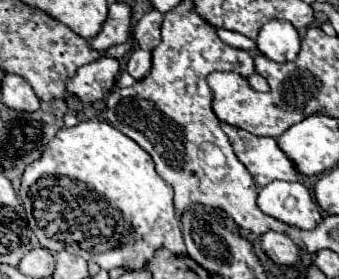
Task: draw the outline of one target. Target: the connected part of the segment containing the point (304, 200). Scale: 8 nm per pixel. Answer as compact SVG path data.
M270 182L258 194L258 208L284 224L312 230L322 220L322 210L302 182Z

